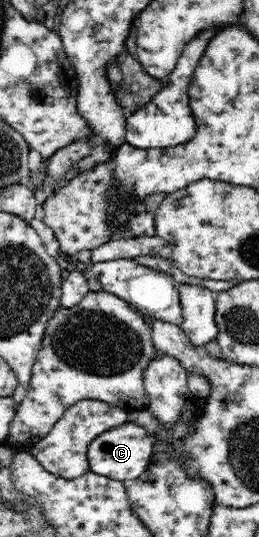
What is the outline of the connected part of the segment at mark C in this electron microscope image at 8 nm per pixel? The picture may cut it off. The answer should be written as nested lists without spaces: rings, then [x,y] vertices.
[[[131,421],[103,432],[93,439],[87,448],[90,471],[124,483],[127,480],[137,479],[152,460],[154,441],[154,436],[149,434],[144,427]]]

